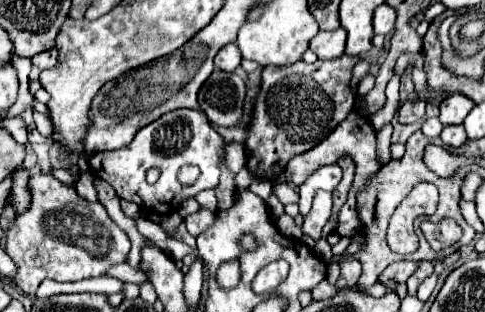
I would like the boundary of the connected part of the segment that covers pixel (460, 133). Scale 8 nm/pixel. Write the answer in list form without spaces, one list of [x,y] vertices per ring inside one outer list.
[[[445,126],[443,132],[441,132],[441,140],[445,146],[463,146],[467,142],[467,134],[465,134],[465,128],[463,126]]]

